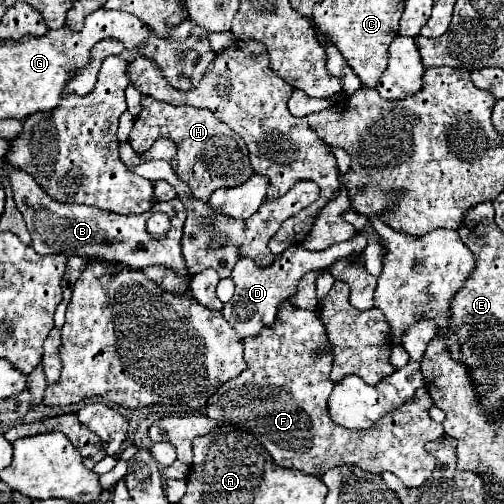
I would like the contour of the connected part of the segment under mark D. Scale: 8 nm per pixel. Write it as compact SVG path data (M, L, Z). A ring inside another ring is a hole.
M355 234L351 240L347 242L339 242L335 246L329 246L327 250L321 252L311 252L305 250L303 246L291 246L287 252L283 252L279 258L275 258L275 262L271 266L257 266L251 258L243 258L235 264L233 268L233 282L235 282L235 294L233 298L223 306L223 318L231 324L231 328L241 336L255 336L261 332L261 328L271 326L275 322L275 314L277 314L277 306L287 300L291 296L291 292L295 292L295 284L299 284L301 276L305 276L307 272L319 272L329 268L335 260L345 258L353 252L363 252L367 246L367 240L363 234Z

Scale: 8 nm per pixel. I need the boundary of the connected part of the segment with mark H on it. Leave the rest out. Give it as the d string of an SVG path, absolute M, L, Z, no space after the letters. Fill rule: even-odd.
M141 96L141 112L135 118L133 130L129 134L129 144L137 154L143 154L151 148L151 144L157 138L169 138L177 144L177 154L171 158L171 166L177 174L179 180L183 180L189 188L191 194L199 200L209 200L209 196L217 190L217 188L235 188L239 184L245 182L247 178L247 148L245 142L223 122L219 122L209 110L197 110L193 106L169 106L163 104L161 100L151 100L151 96Z

